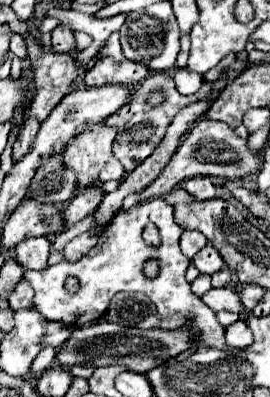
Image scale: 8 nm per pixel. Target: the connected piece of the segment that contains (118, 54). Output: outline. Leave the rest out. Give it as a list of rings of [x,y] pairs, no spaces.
[[[113,32],[107,42],[101,46],[99,54],[97,54],[97,60],[101,58],[113,58],[113,62],[121,62],[123,60],[123,52],[121,52],[121,46],[119,46],[119,32]]]

